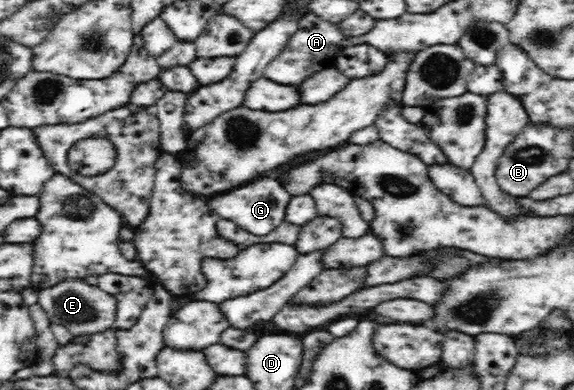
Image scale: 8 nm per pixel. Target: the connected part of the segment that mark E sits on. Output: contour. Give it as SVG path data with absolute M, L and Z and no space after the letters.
M67 278L50 288L38 291L37 301L42 305L53 326L62 325L74 336L96 334L114 327L116 299L100 285L90 285L78 278Z

